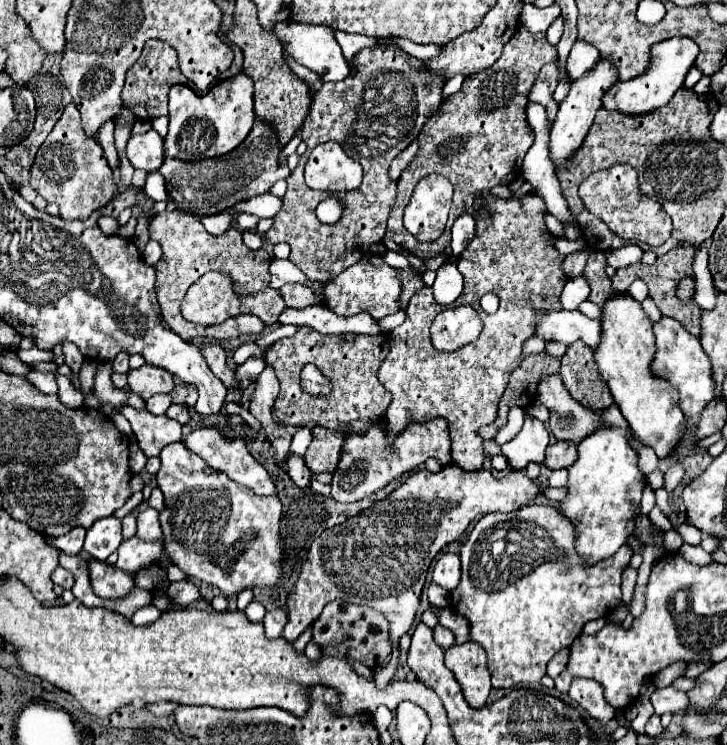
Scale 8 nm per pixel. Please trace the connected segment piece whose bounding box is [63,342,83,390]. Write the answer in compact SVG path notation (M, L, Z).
M63 344L63 352L65 352L65 364L71 368L73 372L73 378L71 378L71 384L81 390L81 382L79 382L79 368L83 364L83 356L79 354L79 350L73 346L73 344Z

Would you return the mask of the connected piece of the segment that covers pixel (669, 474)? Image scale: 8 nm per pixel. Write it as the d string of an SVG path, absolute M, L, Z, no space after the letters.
M677 462L675 466L671 466L671 468L665 472L663 488L665 488L667 492L675 490L675 486L681 482L681 478L683 478L683 464L681 464L681 462Z

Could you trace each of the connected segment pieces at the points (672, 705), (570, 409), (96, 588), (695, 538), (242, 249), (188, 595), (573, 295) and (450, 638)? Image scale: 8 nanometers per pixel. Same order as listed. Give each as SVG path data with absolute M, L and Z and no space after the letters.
M667 686L665 690L655 690L651 694L651 704L655 708L655 714L661 716L665 712L685 712L685 708L689 708L689 700L687 700L687 692L677 690L673 686Z
M543 376L537 400L549 408L549 434L555 440L573 440L579 444L599 428L599 414L573 400L561 382L561 376Z
M89 560L89 574L93 592L101 598L121 598L135 588L133 574L127 574L117 566L109 566L105 562Z
M683 523L682 525L678 526L676 530L687 544L697 546L702 541L701 531L694 526L688 525L687 523Z
M165 210L159 216L153 216L149 222L149 234L151 240L157 240L163 248L163 256L157 262L155 270L157 270L157 302L161 308L161 316L165 318L165 322L169 324L169 328L173 328L173 332L177 332L185 342L191 342L195 338L213 338L213 340L229 340L229 338L239 338L245 334L261 334L265 324L251 314L241 314L239 316L230 317L229 320L215 324L215 326L203 326L203 324L193 324L187 322L181 316L181 300L187 294L189 286L195 284L201 274L209 272L209 270L217 270L217 272L227 272L233 276L233 287L237 294L250 294L259 292L261 288L269 286L269 264L271 264L271 256L261 248L261 250L249 250L243 244L241 232L231 228L221 236L213 236L209 234L203 224L199 222L197 216L193 214L185 214L179 210Z
M183 580L183 582L173 582L173 584L171 584L171 596L169 596L169 600L171 600L175 606L185 608L185 606L189 606L191 602L195 602L197 598L199 598L199 590L197 590L191 582Z
M583 276L579 278L569 278L565 288L563 288L563 294L561 294L561 304L565 310L575 310L583 300L589 298L589 284Z
M441 624L433 630L433 634L435 634L435 642L437 642L443 650L447 650L447 648L451 648L451 646L455 644L455 636L453 636L453 632L447 630L447 628L443 628Z

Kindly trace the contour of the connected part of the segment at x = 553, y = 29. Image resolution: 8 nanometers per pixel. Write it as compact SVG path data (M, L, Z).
M557 18L557 20L549 26L549 30L547 30L547 40L549 40L549 44L555 46L555 44L561 40L561 34L563 34L563 20Z

